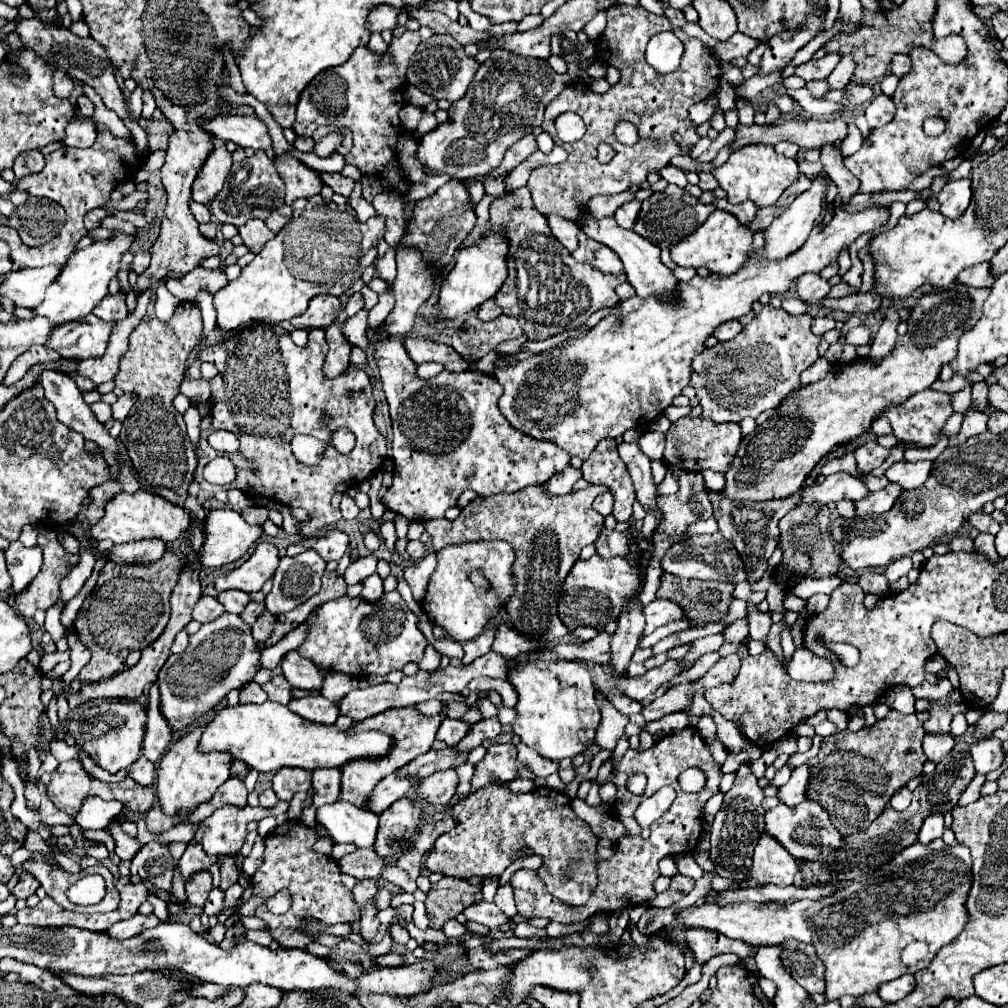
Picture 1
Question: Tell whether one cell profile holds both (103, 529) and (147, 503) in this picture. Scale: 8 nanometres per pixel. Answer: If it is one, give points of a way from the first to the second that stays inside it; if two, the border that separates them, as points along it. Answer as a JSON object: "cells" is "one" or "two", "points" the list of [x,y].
{"cells":"one","points":[[113,514]]}

